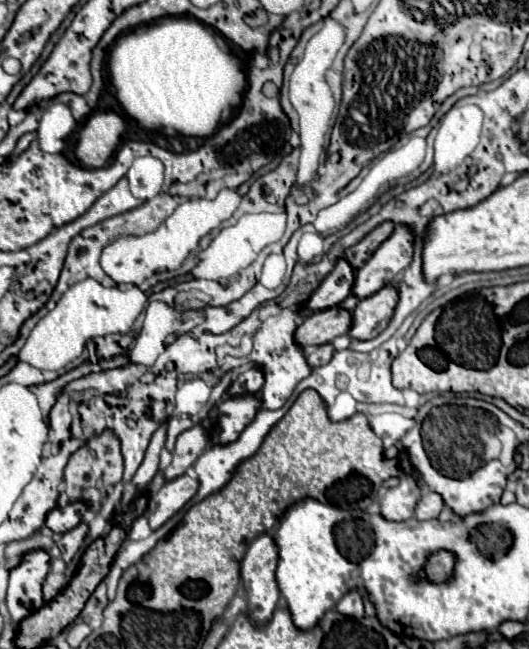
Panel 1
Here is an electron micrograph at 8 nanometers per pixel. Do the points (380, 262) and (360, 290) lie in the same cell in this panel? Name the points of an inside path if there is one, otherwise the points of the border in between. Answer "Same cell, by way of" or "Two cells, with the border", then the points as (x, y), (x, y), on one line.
Same cell, by way of (360, 279)

